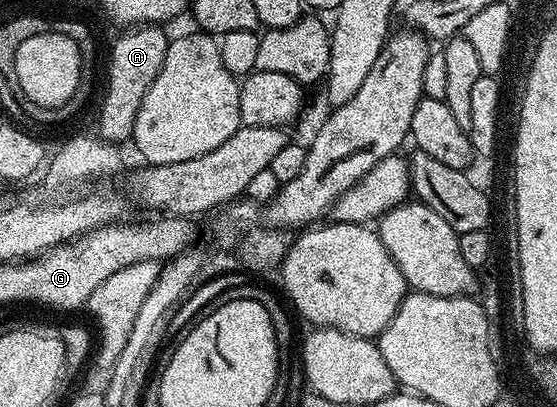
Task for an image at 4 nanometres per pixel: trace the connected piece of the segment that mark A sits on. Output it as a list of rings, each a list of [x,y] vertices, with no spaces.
[[[139,24],[127,28],[111,46],[111,63],[107,66],[107,91],[103,94],[103,103],[99,106],[98,137],[112,144],[123,144],[131,138],[137,120],[137,112],[141,108],[141,100],[145,100],[145,92],[151,82],[161,72],[161,64],[165,60],[169,34],[159,24]]]

